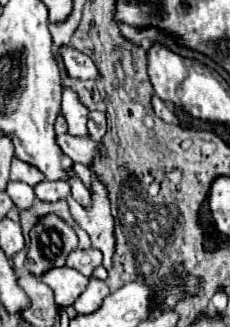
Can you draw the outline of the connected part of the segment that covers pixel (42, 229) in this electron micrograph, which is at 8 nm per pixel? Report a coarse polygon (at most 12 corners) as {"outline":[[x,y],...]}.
{"outline":[[57,215],[31,231],[25,267],[35,277],[63,267],[75,231]]}

